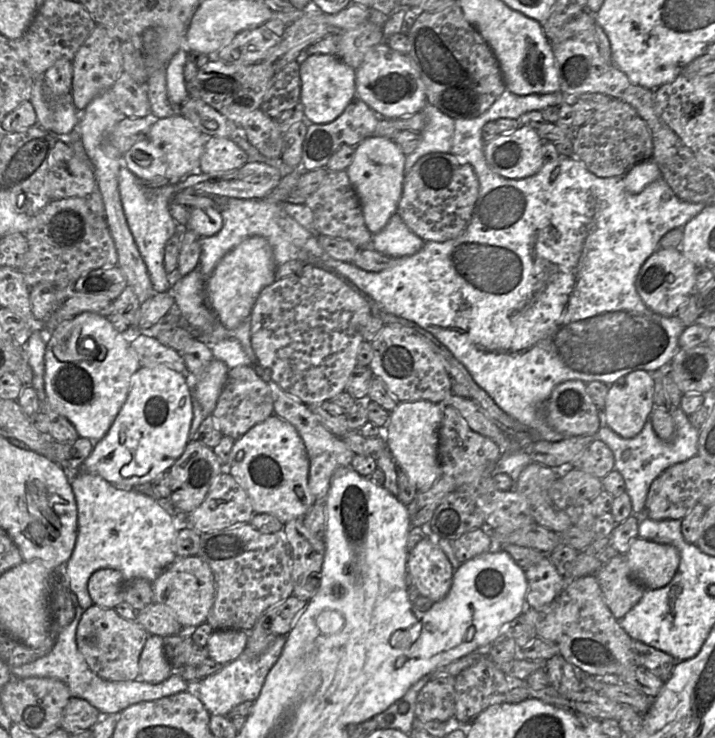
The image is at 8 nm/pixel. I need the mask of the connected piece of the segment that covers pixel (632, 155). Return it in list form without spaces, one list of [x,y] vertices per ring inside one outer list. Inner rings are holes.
[[[611,98],[604,108],[595,110],[588,123],[576,128],[573,144],[574,157],[600,178],[624,176],[638,163],[653,159],[653,139],[648,125],[631,105],[619,99]]]

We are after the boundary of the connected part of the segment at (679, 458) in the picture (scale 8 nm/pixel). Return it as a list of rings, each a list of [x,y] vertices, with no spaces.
[[[679,407],[672,409],[670,414],[676,425],[676,436],[670,443],[663,442],[656,435],[650,417],[642,431],[630,439],[622,438],[607,425],[601,426],[596,434],[597,439],[603,441],[614,454],[614,470],[624,478],[625,492],[631,499],[634,514],[645,510],[649,488],[665,469],[698,455],[699,430],[691,425],[689,416]]]

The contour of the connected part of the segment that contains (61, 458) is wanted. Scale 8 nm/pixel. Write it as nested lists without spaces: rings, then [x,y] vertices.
[[[78,437],[74,441],[49,441],[45,456],[66,469],[69,479],[72,479],[92,451],[92,441],[88,438]]]

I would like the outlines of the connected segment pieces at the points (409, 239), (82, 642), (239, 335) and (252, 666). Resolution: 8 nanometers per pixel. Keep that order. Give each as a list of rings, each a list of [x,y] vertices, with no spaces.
[[[396,212],[386,226],[373,235],[370,247],[391,258],[398,258],[417,253],[424,244],[425,241],[409,229]]]
[[[93,604],[82,614],[76,631],[77,646],[90,669],[111,682],[134,681],[139,678],[139,660],[149,637],[136,620],[122,618],[114,608]]]
[[[251,318],[239,327],[228,330],[228,338],[214,344],[210,349],[214,359],[223,361],[229,369],[243,365],[255,370],[264,382],[271,380],[271,370],[259,363],[251,344]]]
[[[277,636],[267,650],[257,658],[244,657],[243,653],[236,660],[207,676],[193,686],[193,692],[201,700],[211,715],[228,716],[237,705],[246,701],[255,701],[260,695],[266,676],[279,659],[286,642],[286,636]]]

